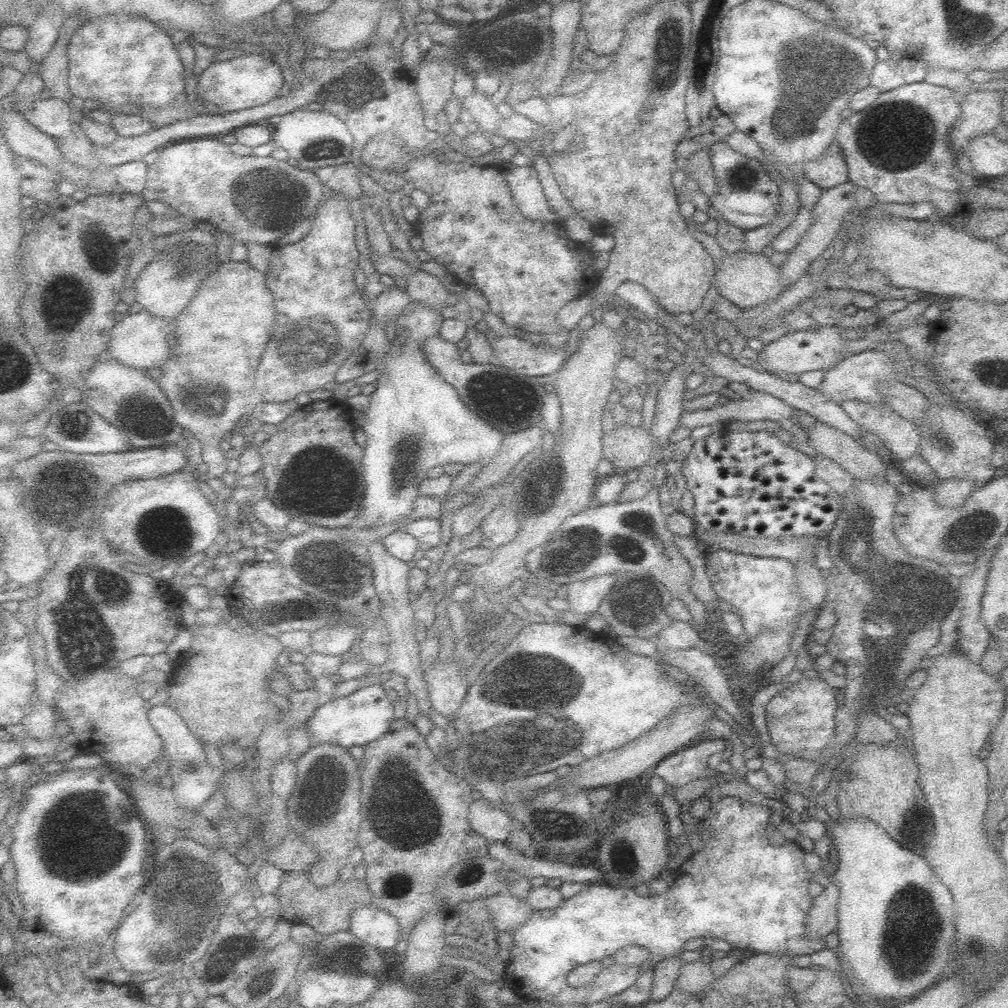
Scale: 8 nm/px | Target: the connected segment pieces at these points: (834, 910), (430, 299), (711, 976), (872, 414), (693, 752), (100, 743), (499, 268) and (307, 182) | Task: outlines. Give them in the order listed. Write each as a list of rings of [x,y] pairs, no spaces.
[[[832,881],[820,895],[814,897],[807,921],[810,937],[824,937],[830,932],[836,931],[839,924],[839,894],[838,885]]]
[[[417,268],[404,281],[404,286],[408,286],[406,290],[410,300],[432,303],[441,309],[448,306],[449,290],[447,290],[444,282],[440,278],[436,278],[434,274],[428,274],[428,272]]]
[[[702,960],[683,962],[680,974],[676,978],[674,988],[690,993],[699,993],[708,989],[717,977],[712,964],[703,963]]]
[[[849,400],[841,405],[856,424],[885,444],[896,463],[912,454],[920,454],[918,429],[887,403],[874,405],[862,400]]]
[[[724,739],[700,741],[697,746],[689,746],[664,758],[654,768],[654,774],[672,788],[687,790],[693,783],[701,783],[702,774],[709,772],[707,763],[710,756],[723,752],[725,748]]]
[[[120,668],[102,670],[102,672],[88,676],[88,678],[82,678],[82,680],[62,682],[56,696],[54,696],[52,707],[55,709],[58,723],[70,726],[69,732],[77,737],[78,742],[88,742],[91,746],[90,752],[99,754],[103,763],[112,768],[121,763],[122,765],[132,765],[135,770],[142,772],[165,754],[160,735],[148,718],[150,708],[152,708],[150,702],[144,700],[136,692],[136,680],[132,676],[122,674]]]
[[[395,132],[369,135],[364,150],[362,163],[374,171],[398,171],[406,183],[414,189],[422,190],[430,197],[430,204],[420,213],[420,225],[416,229],[422,238],[424,249],[432,260],[443,264],[455,281],[465,287],[476,286],[488,301],[489,312],[501,317],[504,323],[514,327],[523,338],[538,334],[540,346],[544,348],[564,348],[568,342],[569,330],[556,322],[557,312],[570,300],[580,297],[580,280],[585,277],[584,264],[587,252],[584,247],[575,245],[564,235],[561,224],[540,222],[524,218],[514,203],[510,188],[503,172],[496,170],[496,164],[476,166],[466,164],[463,156],[441,153],[433,149],[424,154],[423,150],[411,152]]]
[[[192,138],[192,140],[184,140],[184,142],[178,142],[178,144],[168,145],[160,152],[156,162],[153,162],[148,168],[146,189],[142,192],[142,196],[144,202],[158,201],[164,203],[164,205],[168,206],[169,211],[174,212],[183,219],[203,222],[209,227],[226,232],[234,238],[235,243],[245,244],[245,242],[250,241],[270,245],[286,236],[292,228],[299,229],[301,226],[306,226],[310,220],[315,218],[316,212],[323,201],[324,189],[325,185],[315,173],[308,172],[308,170],[298,170],[298,168],[290,166],[287,159],[275,160],[272,156],[264,156],[264,158],[260,158],[260,156],[258,158],[254,158],[254,156],[234,156],[230,146],[220,142],[220,140],[216,140],[216,138]]]

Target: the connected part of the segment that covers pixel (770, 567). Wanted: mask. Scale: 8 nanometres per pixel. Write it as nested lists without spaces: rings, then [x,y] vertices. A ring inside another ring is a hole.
[[[706,550],[706,572],[712,588],[724,607],[738,610],[742,616],[746,634],[756,634],[764,626],[786,624],[800,610],[801,598],[795,585],[794,563],[786,559],[762,558],[736,554],[727,550]]]

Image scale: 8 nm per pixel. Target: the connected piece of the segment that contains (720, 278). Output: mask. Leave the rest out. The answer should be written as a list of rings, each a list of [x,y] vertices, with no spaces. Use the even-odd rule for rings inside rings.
[[[744,249],[731,255],[724,254],[720,265],[715,267],[713,284],[716,286],[719,298],[726,298],[741,309],[752,308],[784,292],[780,281],[779,264],[768,261],[768,257],[761,252],[752,253]]]

